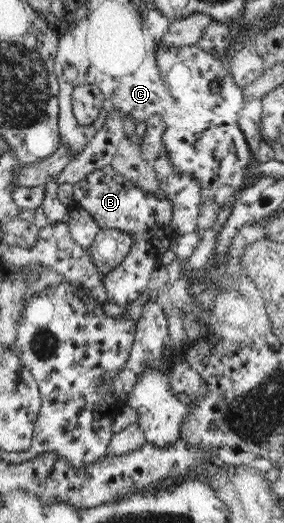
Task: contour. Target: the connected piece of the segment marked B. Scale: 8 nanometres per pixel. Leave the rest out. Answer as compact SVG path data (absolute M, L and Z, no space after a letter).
M108 170L88 174L73 190L77 195L76 203L88 211L100 229L120 230L134 238L129 256L125 258L123 265L113 269L110 277L104 280L108 306L115 311L123 310L148 291L160 263L176 251L178 234L171 226L172 203L162 195L161 190L150 192L145 185L138 187L123 175L113 177Z

